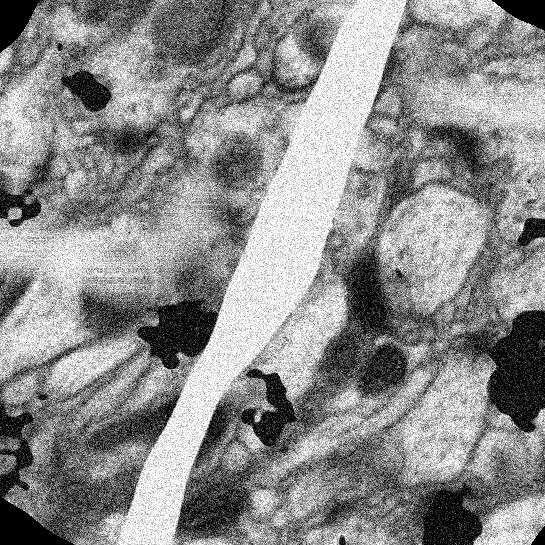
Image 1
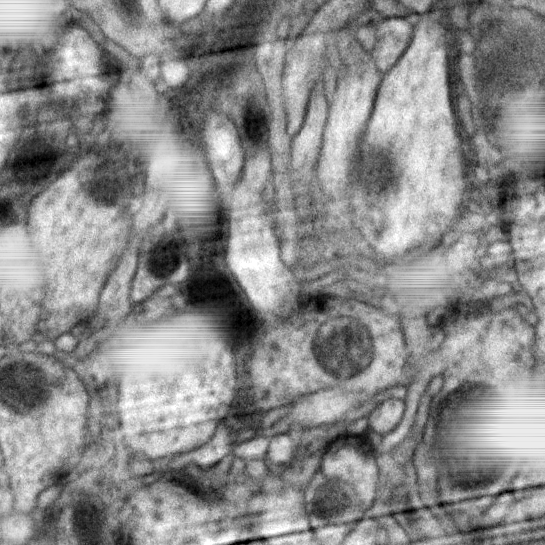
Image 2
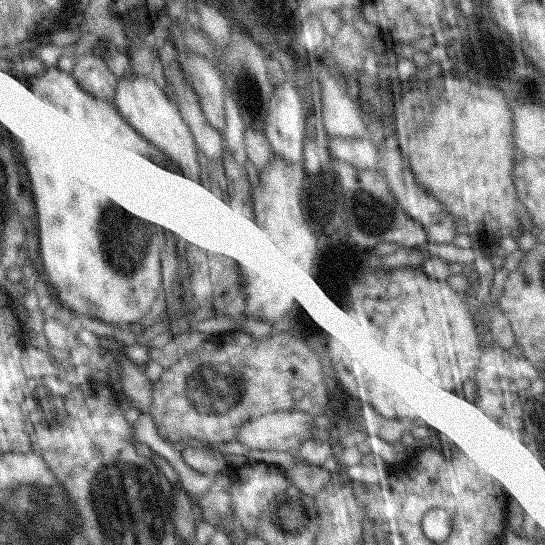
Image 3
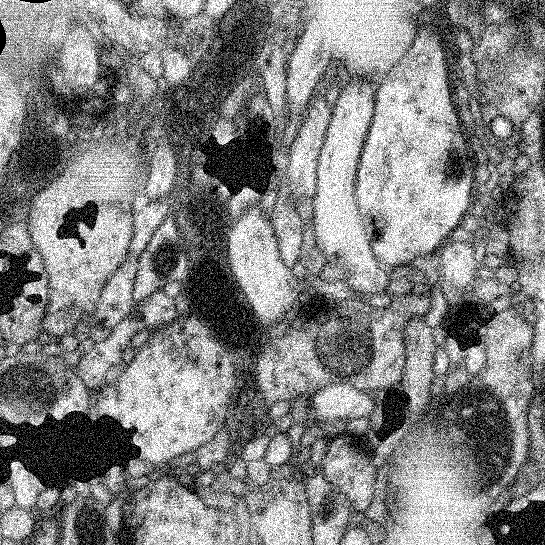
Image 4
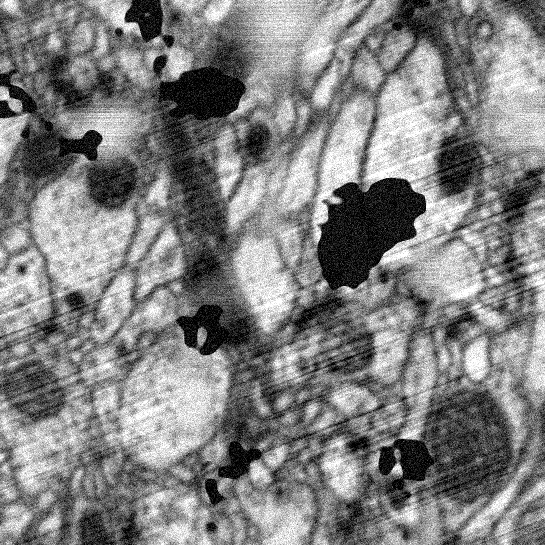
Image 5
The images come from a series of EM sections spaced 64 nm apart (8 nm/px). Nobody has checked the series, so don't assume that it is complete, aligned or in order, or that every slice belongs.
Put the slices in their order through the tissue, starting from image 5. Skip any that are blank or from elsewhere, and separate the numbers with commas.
5, 4, 2, 3, 1

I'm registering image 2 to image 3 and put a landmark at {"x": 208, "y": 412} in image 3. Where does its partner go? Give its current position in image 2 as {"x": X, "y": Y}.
{"x": 359, "y": 368}

